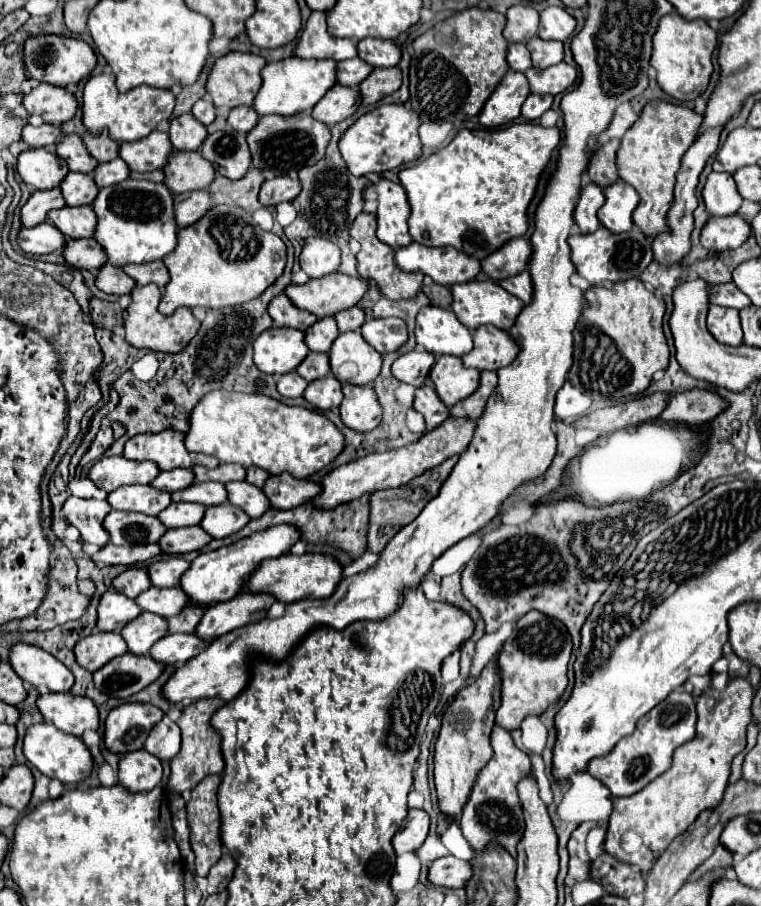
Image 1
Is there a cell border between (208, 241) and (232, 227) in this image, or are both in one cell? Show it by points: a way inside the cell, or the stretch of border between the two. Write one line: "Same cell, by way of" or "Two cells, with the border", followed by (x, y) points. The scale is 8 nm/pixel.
Same cell, by way of (206, 239), (203, 226)

